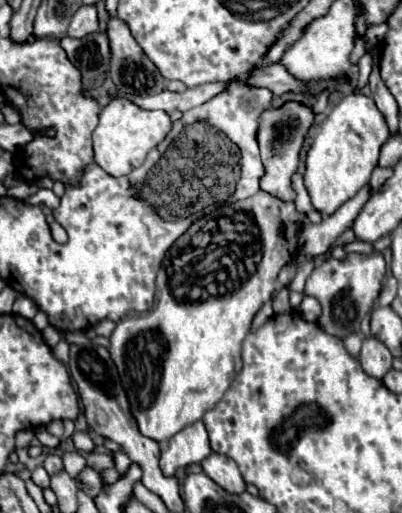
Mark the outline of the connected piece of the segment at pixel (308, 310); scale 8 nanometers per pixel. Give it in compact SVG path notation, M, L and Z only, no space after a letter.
M304 295L300 307L298 307L298 313L304 321L316 321L318 315L320 315L320 303L314 299L314 297L308 297Z

